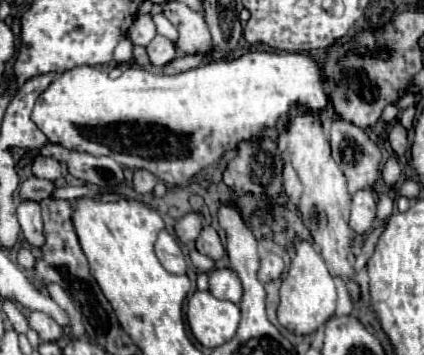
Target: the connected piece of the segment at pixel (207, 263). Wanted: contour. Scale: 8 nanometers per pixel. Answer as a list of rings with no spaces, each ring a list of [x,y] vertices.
[[[192,253],[190,259],[192,259],[192,263],[194,263],[194,267],[196,267],[198,271],[212,271],[212,269],[214,269],[214,259],[210,259],[210,257],[206,257],[206,255]]]

